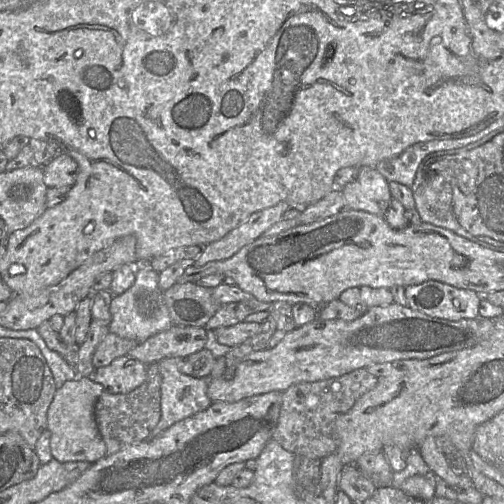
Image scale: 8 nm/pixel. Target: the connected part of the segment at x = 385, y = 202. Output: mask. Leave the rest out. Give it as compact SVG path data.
M361 167L357 178L342 188L345 209L384 216L392 199L389 182L373 167Z

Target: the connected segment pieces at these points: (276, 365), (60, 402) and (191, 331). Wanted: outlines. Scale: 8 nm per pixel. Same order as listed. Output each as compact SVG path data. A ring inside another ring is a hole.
M392 303L369 308L353 321L321 320L287 332L273 348L252 352L237 365L232 379L208 379L207 395L214 402L233 403L271 391L285 391L301 382L340 377L376 363L424 360L442 353L470 348L488 337L493 320L477 317L451 321L428 316L410 307Z
M77 376L56 389L47 411L47 430L51 432L50 448L54 459L59 462L84 461L94 463L105 457L106 444L94 418L94 406L104 391L100 383L90 377Z
M173 325L137 344L127 355L145 365L158 363L165 358L185 357L204 348L206 331L204 327Z

